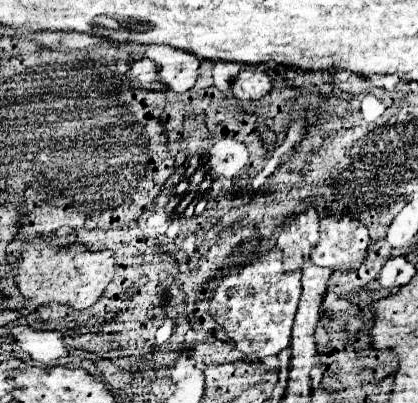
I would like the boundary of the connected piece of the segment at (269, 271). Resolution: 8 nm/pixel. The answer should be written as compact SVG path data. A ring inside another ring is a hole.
M273 246L269 252L255 256L245 266L235 264L235 270L221 278L213 292L213 304L209 304L211 318L225 330L229 340L235 344L237 350L243 354L257 354L259 360L267 356L277 356L283 348L291 342L291 326L297 312L297 304L301 298L301 268L287 272L283 266L283 254L279 246Z

